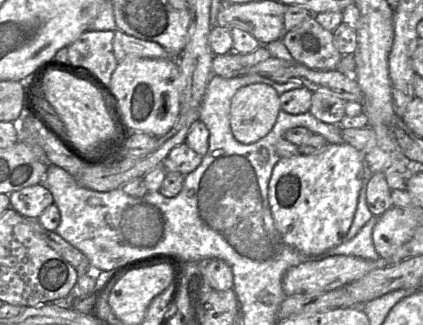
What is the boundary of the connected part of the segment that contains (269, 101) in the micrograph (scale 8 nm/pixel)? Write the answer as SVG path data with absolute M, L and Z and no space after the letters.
M263 83L240 88L231 100L230 126L237 141L252 144L273 128L281 110L277 91Z

